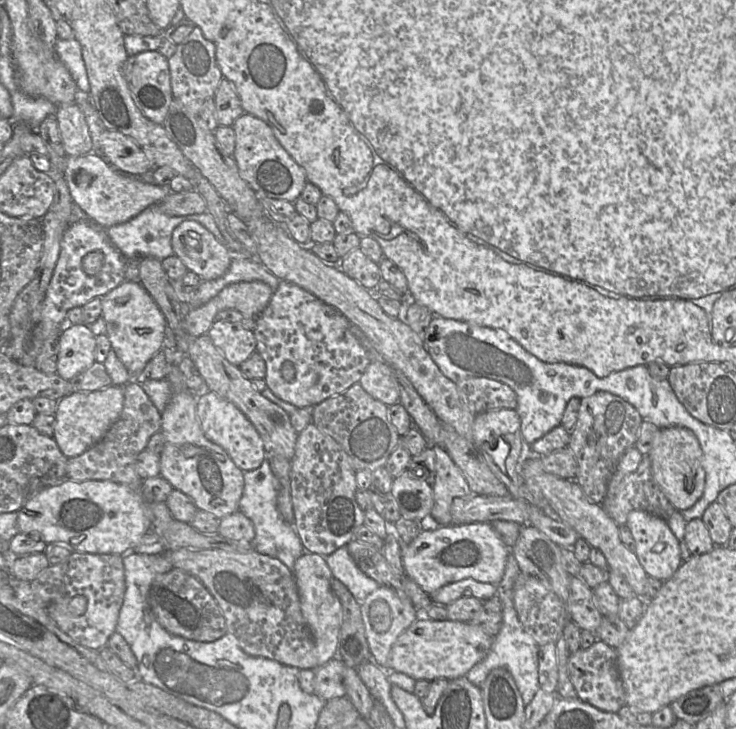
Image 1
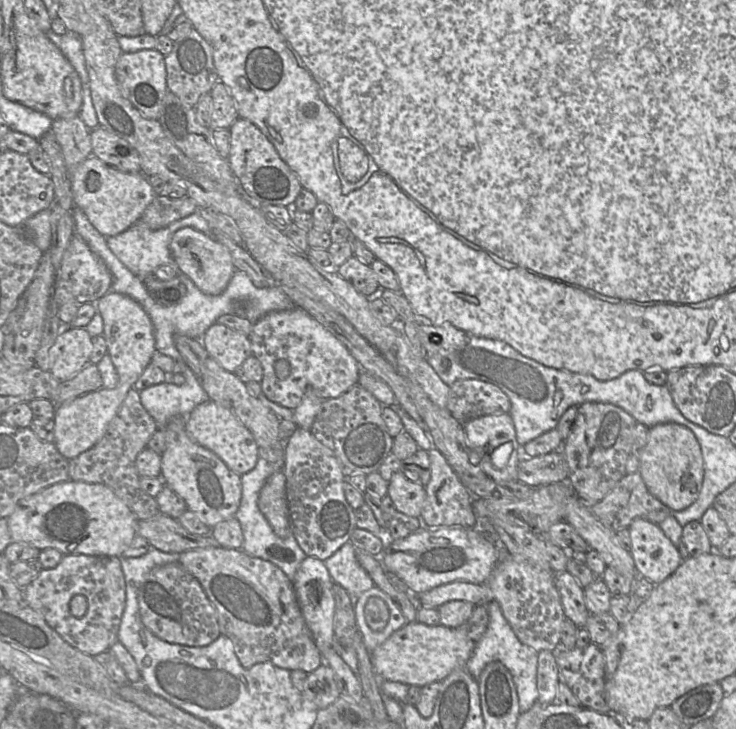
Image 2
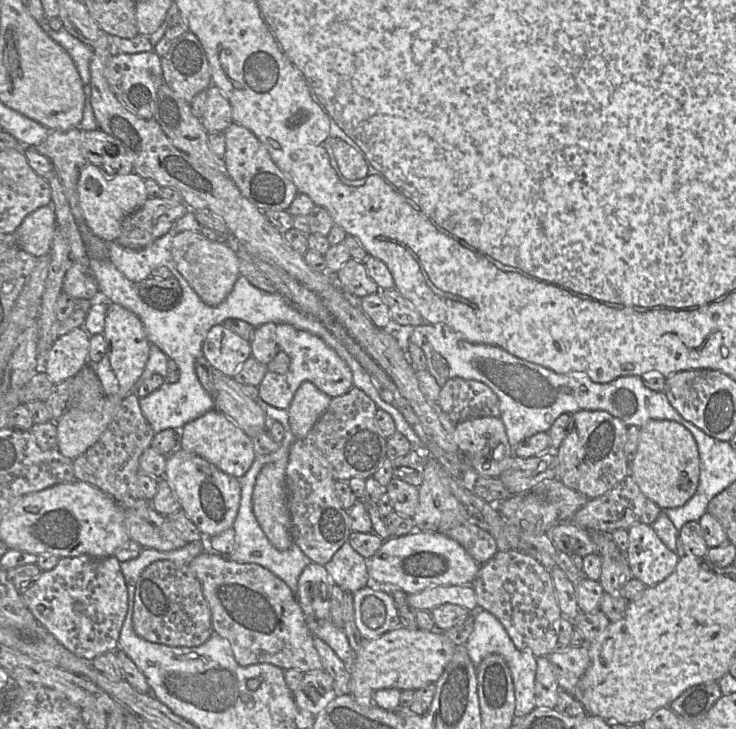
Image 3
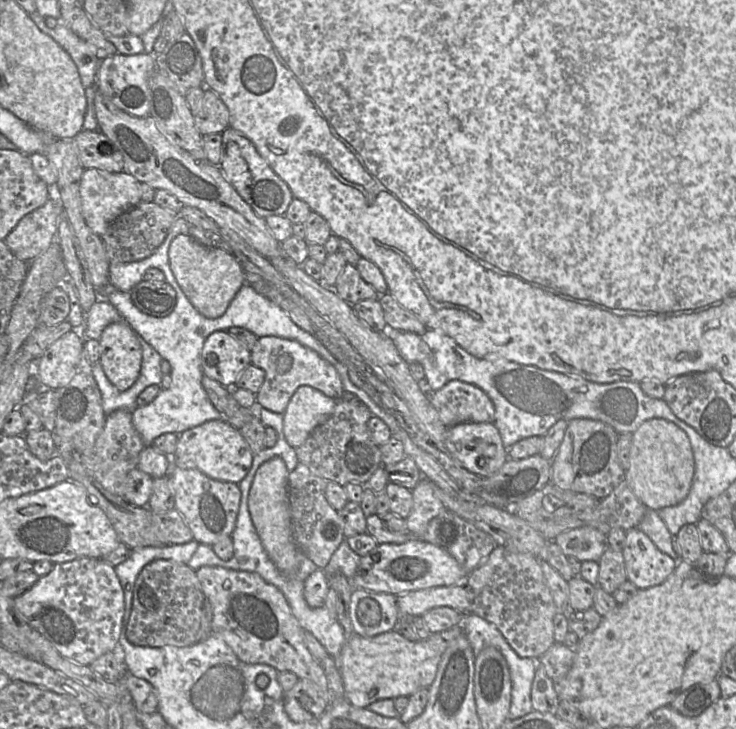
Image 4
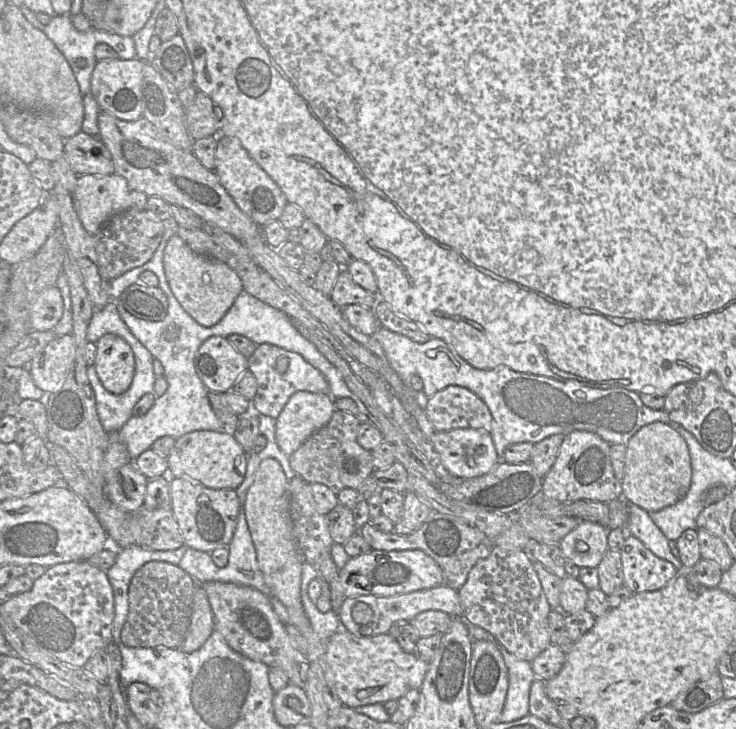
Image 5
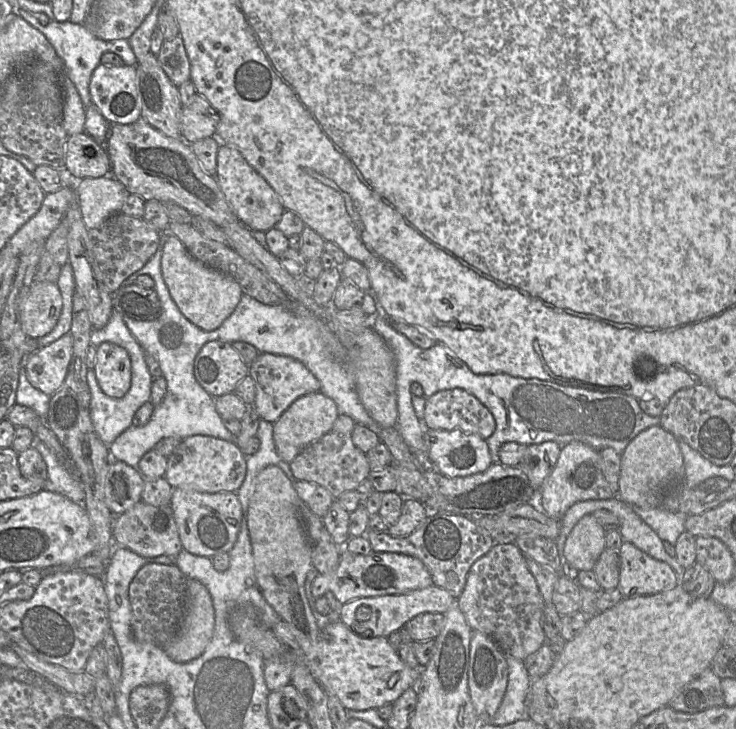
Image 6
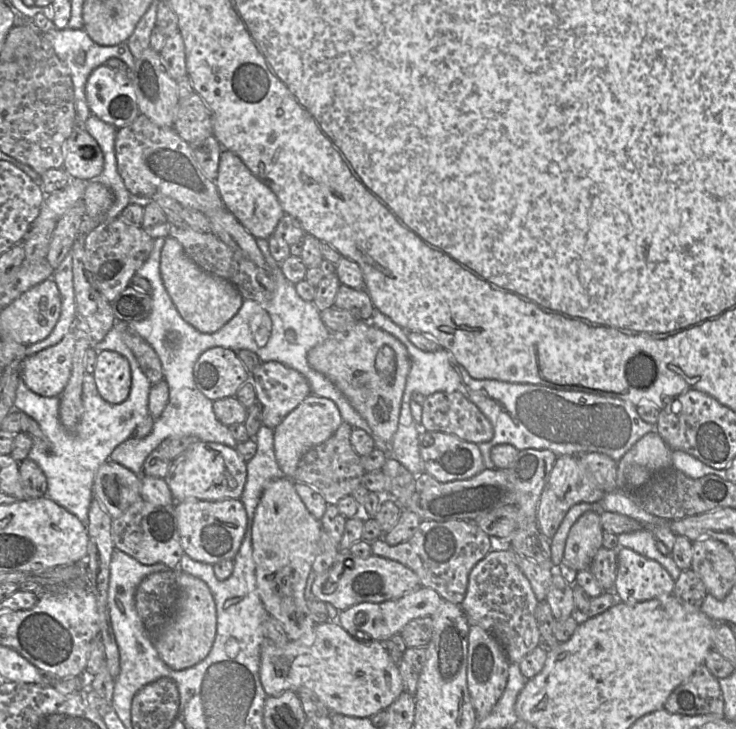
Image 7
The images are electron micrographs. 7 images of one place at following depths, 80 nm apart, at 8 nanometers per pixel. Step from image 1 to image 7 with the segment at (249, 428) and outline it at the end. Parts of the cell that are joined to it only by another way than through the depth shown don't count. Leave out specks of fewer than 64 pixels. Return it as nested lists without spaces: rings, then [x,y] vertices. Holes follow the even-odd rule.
[[[197,440],[171,461],[163,478],[176,502],[185,500],[219,501],[240,499],[247,478],[247,462],[233,447],[217,442]]]

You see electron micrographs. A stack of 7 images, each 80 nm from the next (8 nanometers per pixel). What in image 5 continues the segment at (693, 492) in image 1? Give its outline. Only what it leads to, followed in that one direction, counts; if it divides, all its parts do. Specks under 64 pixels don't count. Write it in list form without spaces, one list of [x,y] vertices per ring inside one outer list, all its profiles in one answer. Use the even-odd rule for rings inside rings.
[[[663,422],[640,428],[626,445],[622,496],[647,512],[656,512],[681,500],[692,476],[690,454],[683,437]]]

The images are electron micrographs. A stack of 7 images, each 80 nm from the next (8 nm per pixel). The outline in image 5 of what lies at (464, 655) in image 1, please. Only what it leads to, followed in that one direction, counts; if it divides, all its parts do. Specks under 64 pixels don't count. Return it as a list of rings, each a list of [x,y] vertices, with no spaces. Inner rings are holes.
[[[344,626],[327,642],[326,653],[337,694],[343,705],[350,708],[398,700],[407,692],[419,689],[429,666],[416,653],[404,652],[388,632],[356,636]]]

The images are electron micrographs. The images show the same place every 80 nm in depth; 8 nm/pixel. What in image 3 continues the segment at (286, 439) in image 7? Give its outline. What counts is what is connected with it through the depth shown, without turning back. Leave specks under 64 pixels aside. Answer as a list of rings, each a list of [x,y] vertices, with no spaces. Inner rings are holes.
[[[303,382],[289,406],[289,425],[297,439],[304,439],[319,417],[326,411],[331,398],[311,382]]]

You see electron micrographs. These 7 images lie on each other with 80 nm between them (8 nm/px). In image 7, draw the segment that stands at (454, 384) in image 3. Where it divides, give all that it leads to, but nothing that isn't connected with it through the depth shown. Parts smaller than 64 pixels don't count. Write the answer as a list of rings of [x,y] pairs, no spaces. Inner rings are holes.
[[[438,391],[425,398],[422,404],[421,428],[427,431],[452,434],[475,444],[488,442],[494,435],[494,428],[489,419],[472,401],[457,391]]]

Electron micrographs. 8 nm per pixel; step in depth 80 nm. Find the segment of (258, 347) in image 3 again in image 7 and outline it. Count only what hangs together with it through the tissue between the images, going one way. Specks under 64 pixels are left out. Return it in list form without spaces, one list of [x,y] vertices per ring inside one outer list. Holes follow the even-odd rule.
[[[276,361],[262,362],[252,373],[257,401],[261,404],[262,424],[275,429],[293,409],[311,394],[307,379],[298,371]]]

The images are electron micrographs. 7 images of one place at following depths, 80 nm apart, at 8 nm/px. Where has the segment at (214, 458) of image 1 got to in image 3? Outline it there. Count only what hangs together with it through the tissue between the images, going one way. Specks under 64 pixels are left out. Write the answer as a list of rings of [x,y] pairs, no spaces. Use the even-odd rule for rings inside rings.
[[[179,447],[167,456],[164,478],[177,495],[182,510],[202,533],[203,538],[213,537],[233,527],[241,501],[238,478],[224,473],[204,458]]]

